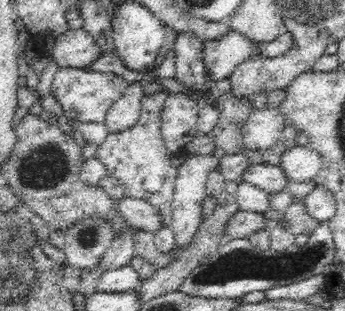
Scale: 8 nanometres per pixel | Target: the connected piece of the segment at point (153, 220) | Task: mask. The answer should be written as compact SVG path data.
M123 196L116 209L137 230L155 234L162 227L160 213L148 201Z

